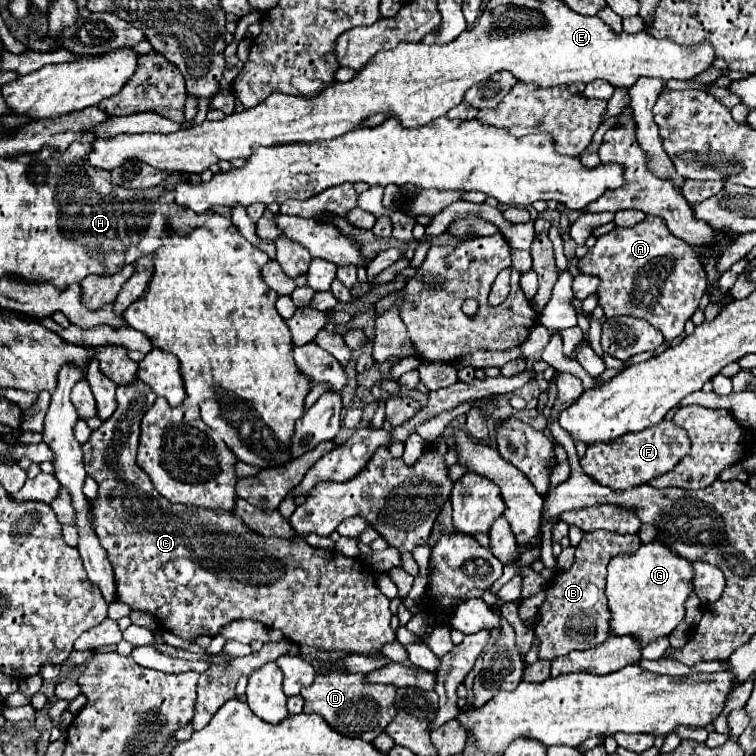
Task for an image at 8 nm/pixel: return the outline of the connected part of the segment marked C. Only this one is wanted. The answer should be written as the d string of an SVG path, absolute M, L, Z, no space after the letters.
M136 379L130 385L120 385L116 399L116 413L92 431L82 449L86 473L100 487L94 501L94 527L114 567L118 601L126 603L130 609L154 615L164 631L190 643L202 635L216 637L224 625L240 619L252 619L264 623L268 629L280 629L286 639L296 645L368 657L380 657L378 649L396 641L396 633L390 629L390 601L376 587L376 575L362 559L346 557L340 551L310 547L306 541L280 537L266 537L264 553L264 537L250 531L234 511L168 503L154 489L150 477L136 465L140 421L156 395L144 381Z

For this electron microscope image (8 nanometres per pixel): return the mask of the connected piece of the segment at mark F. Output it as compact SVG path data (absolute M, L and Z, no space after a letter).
M664 419L658 425L652 425L650 429L626 433L612 441L596 441L594 445L588 445L584 457L580 459L580 465L584 473L592 477L596 483L610 487L612 491L624 491L636 485L644 485L650 479L672 471L674 465L678 465L678 461L688 453L690 453L688 433L682 427L674 425L670 419Z

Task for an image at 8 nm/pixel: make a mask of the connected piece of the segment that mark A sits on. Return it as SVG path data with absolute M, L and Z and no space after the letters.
M650 215L636 227L616 227L598 237L596 245L578 259L578 271L600 279L596 295L606 317L632 315L646 319L662 331L666 341L684 331L706 289L706 273L700 257L694 257L694 251L682 245L660 217Z

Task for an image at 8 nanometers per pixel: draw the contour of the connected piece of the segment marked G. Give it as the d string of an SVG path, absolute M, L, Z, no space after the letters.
M660 539L640 543L634 553L620 553L608 565L606 597L612 613L612 635L632 635L642 641L642 647L650 641L664 637L686 615L686 601L694 591L692 563L664 545Z

